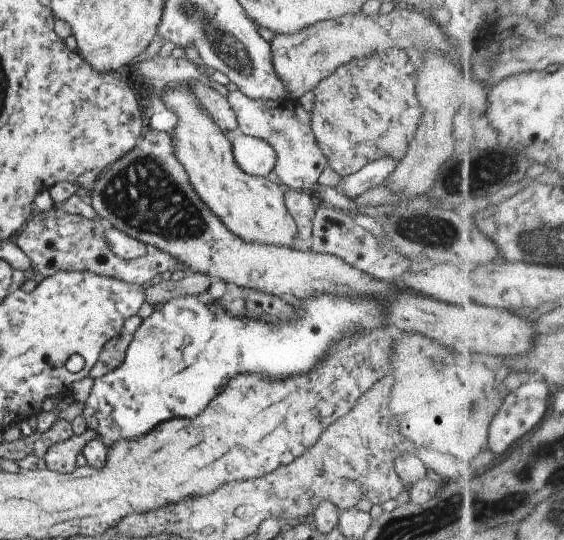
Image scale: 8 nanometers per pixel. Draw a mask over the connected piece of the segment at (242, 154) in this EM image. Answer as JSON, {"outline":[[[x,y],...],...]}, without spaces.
{"outline":[[[239,133],[231,146],[236,164],[246,174],[266,177],[273,172],[277,156],[265,140]]]}

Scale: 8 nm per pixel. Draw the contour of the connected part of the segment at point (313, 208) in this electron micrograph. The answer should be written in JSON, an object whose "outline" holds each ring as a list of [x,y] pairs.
{"outline":[[[285,189],[285,205],[298,227],[295,240],[308,240],[313,234],[313,222],[319,206],[314,192]]]}

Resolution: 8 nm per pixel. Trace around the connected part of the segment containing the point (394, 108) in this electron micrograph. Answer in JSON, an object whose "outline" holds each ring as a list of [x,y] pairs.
{"outline":[[[396,49],[392,52],[394,53],[374,54],[367,59],[354,59],[339,66],[334,74],[321,80],[313,90],[316,101],[310,111],[310,126],[322,154],[327,158],[328,166],[342,178],[358,172],[378,159],[389,157],[399,161],[408,152],[409,144],[415,137],[419,122],[425,113],[415,91],[418,69],[410,61],[406,51]]]}

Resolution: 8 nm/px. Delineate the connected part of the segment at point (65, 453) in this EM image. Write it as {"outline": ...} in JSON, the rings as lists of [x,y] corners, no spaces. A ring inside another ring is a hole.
{"outline":[[[86,429],[86,432],[80,435],[74,434],[72,438],[51,446],[43,456],[47,468],[64,474],[74,472],[77,469],[76,458],[78,458],[78,454],[82,453],[86,444],[99,438],[100,436],[96,435],[94,431]]]}

